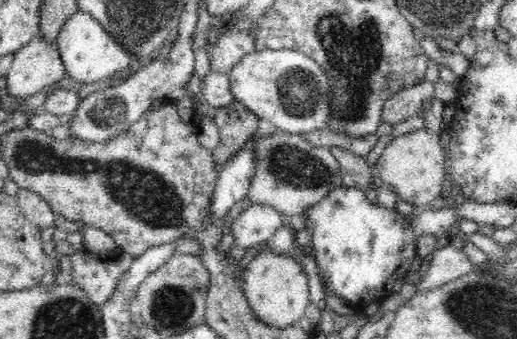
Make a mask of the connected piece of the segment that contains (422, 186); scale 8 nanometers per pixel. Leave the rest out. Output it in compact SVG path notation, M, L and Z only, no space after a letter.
M426 128L395 137L379 156L373 168L387 186L414 207L428 207L441 194L446 179L445 149L440 142L440 133Z

